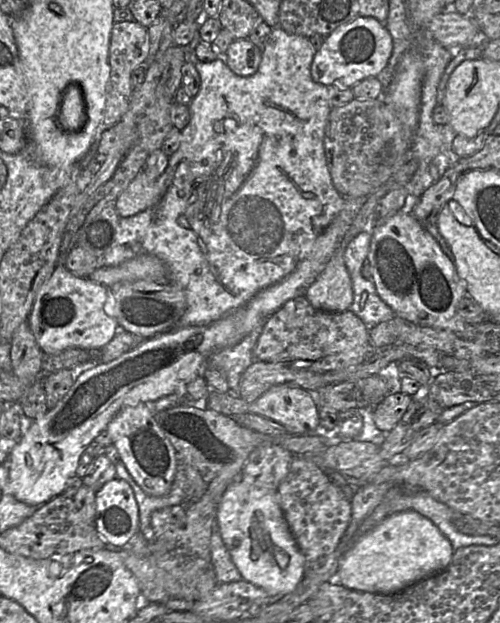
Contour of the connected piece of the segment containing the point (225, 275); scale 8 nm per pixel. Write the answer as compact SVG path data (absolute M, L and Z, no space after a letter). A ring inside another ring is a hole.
M280 27L272 28L262 51L258 71L252 76L236 75L220 58L209 63L197 61L194 64L200 76L200 90L188 105L190 122L181 131L179 148L169 157L168 166L163 173L163 189L158 200L153 206L134 216L120 218L111 246L102 258L98 258L98 267L117 266L142 254L151 254L161 259L169 273L168 283L181 286L186 294L186 310L175 327L210 324L239 309L261 290L286 278L310 254L316 239L344 206L345 199L333 185L324 151L325 128L332 109L329 90L327 86L316 83L311 77L310 67L316 50L308 38L288 34Z

